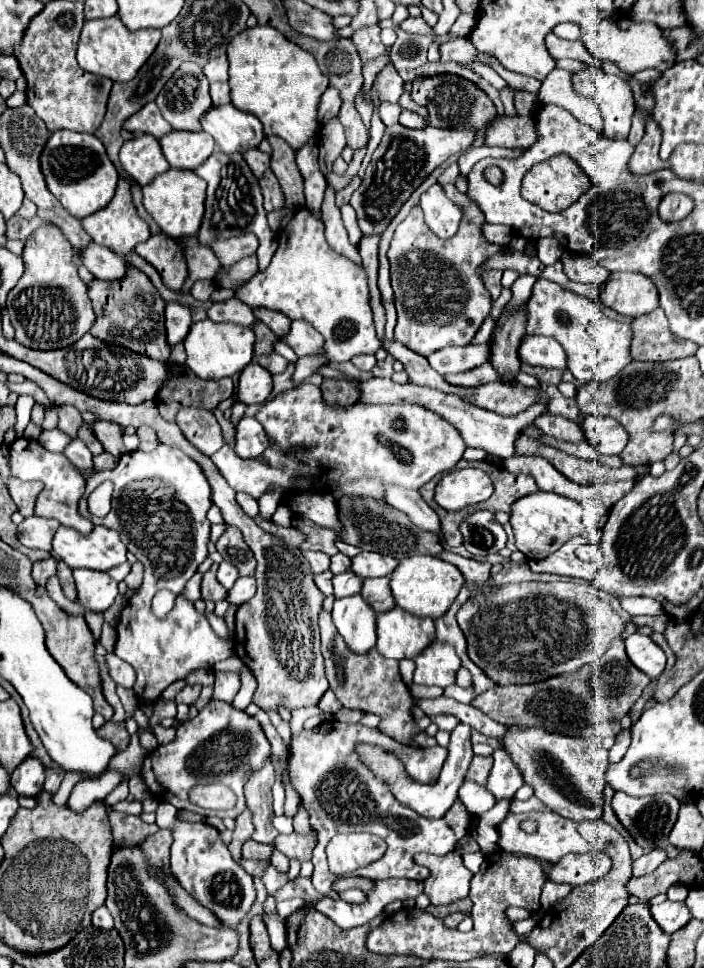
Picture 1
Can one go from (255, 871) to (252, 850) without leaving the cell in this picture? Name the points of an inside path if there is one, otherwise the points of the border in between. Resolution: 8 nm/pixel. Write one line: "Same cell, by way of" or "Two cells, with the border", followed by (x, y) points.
Two cells, with the border (242, 857), (248, 860), (258, 862), (270, 861)

